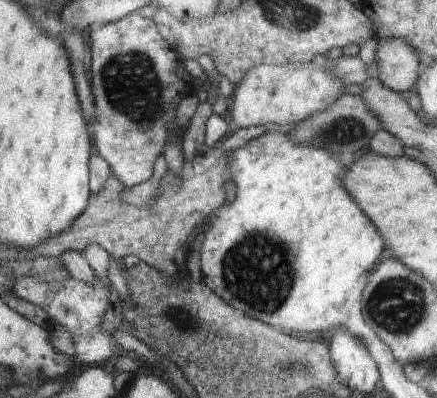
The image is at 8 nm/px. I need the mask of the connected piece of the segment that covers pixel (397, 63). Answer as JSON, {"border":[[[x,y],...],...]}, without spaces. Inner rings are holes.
{"border":[[[378,38],[374,62],[378,81],[388,89],[400,94],[411,90],[417,84],[420,67],[418,53],[402,39]]]}

